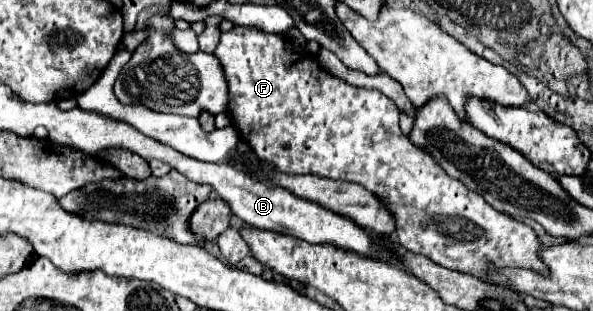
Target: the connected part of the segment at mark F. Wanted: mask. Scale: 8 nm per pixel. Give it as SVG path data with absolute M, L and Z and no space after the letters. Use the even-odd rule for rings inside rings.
M235 26L233 30L229 32L223 32L221 34L221 42L219 46L215 48L213 52L223 70L225 70L225 76L227 76L227 84L229 84L229 114L231 114L231 120L233 124L237 126L239 130L239 136L249 142L253 146L253 152L257 154L257 158L261 160L271 160L271 164L275 164L275 168L279 168L281 172L285 174L315 174L315 176L321 176L321 178L333 178L333 180L347 180L347 182L355 182L355 184L361 184L365 186L367 190L371 190L373 194L377 194L385 204L387 208L395 214L395 220L397 220L397 238L399 238L399 244L413 252L413 254L421 254L421 256L427 256L429 260L433 260L435 264L443 266L443 268L449 268L449 270L457 270L457 272L467 272L479 280L483 280L483 274L487 274L491 268L489 264L495 268L495 270L501 270L501 268L531 268L533 272L537 272L539 276L547 276L549 274L549 268L545 266L545 262L539 258L539 240L535 236L535 232L523 224L523 222L517 222L515 218L507 216L507 214L501 214L497 212L491 204L487 204L483 200L483 196L479 196L477 192L471 192L467 190L467 186L451 176L447 176L443 172L443 168L439 168L439 164L435 164L435 160L431 160L431 156L427 156L427 152L423 152L421 148L413 146L413 142L403 136L403 132L399 130L399 110L395 108L395 104L385 96L381 94L379 90L367 90L367 88L355 88L355 86L349 86L347 82L343 82L341 78L325 72L319 62L317 62L317 56L309 54L309 52L287 52L285 50L285 40L281 34L269 34L269 32L261 32L257 28L249 28L249 26Z

